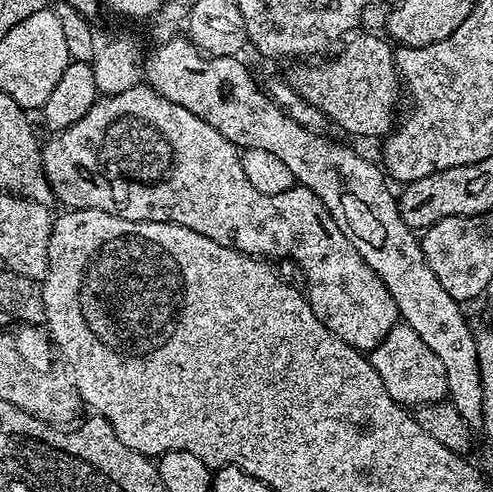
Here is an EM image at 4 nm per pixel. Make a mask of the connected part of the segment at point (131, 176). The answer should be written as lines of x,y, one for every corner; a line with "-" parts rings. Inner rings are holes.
141,85
134,89
126,89
126,93
97,98
96,104
88,110
86,117
82,117
82,121
65,127
63,131
53,134
51,138
52,140
49,143
45,142
42,147
44,172
48,178
48,184
52,186
53,196
59,202
61,199
65,203
63,205
65,208
102,209
111,215
143,223
146,221
173,223
182,225
186,229
194,229
194,233
202,233
202,237
210,237
210,241
218,241
218,245
241,251
243,255
254,255
269,261
292,258
300,266
300,271
304,274
305,281
308,282
308,287
306,286
308,301
316,316
322,321
322,325
326,325
326,329
330,329
330,333
342,337
342,341
346,341
346,345
359,351
372,352
384,339
385,330
396,326
398,319
394,297
390,297
390,293
386,289
386,285
382,285
378,273
374,273
370,269
370,265
366,265
366,261
362,261
358,249
354,249
354,245
350,245
350,241
346,241
346,233
342,233
342,229
338,229
334,217
330,217
326,205
322,205
322,201
313,191
293,185
290,189
286,189
286,193
274,193
273,195
258,193
258,189
254,189
254,185
250,185
250,181
246,181
246,173
242,170
240,160
241,148
226,141
226,137
222,137
222,133
218,133
218,129
214,129
214,125
206,125
206,121
202,121
202,117
194,117
194,113
190,113
190,109
182,109
182,105
174,105
174,101
166,101
166,97
162,97
151,87

